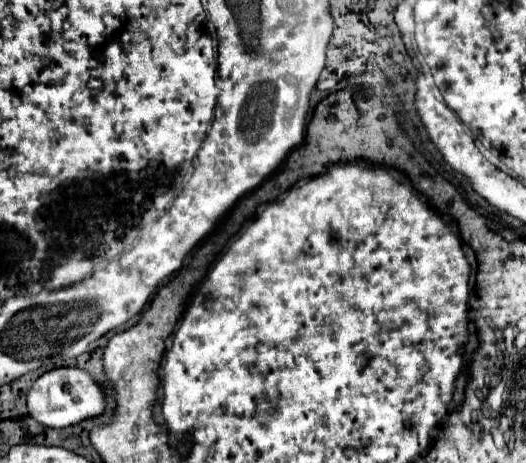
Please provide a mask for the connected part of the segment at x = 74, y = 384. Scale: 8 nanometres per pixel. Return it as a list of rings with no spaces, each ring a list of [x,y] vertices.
[[[53,368],[45,374],[41,374],[31,390],[27,392],[27,410],[33,420],[37,420],[43,426],[51,428],[65,428],[73,426],[85,418],[99,416],[105,406],[105,398],[101,394],[101,386],[79,368]]]

